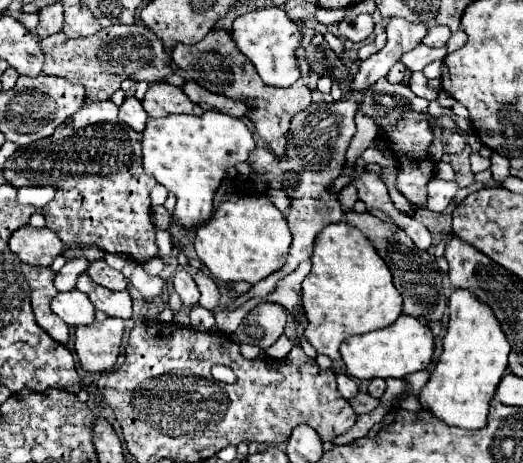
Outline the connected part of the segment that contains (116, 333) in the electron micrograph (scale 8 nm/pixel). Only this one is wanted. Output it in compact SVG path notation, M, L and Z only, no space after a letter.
M106 317L102 323L76 327L76 353L88 373L110 371L120 355L124 321Z

